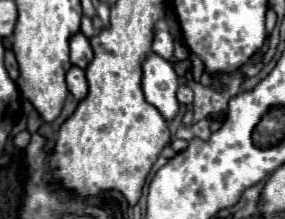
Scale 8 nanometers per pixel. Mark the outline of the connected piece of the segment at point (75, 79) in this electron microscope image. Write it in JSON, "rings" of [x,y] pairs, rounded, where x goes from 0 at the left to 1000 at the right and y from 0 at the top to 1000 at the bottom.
{"rings":[[[249,306],[242,324],[235,324],[235,397],[242,397],[242,416],[256,425],[256,443],[270,452],[270,461],[284,461],[298,434],[305,434],[305,361],[298,361],[298,324],[291,315],[277,315],[277,306]]]}

